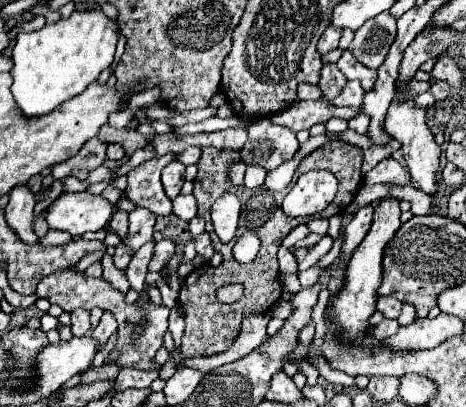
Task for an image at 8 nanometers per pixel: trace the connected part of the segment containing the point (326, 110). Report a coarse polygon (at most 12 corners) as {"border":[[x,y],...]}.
{"border":[[300,101],[270,119],[292,131],[326,123],[330,115],[350,121],[360,109],[324,101]]}

